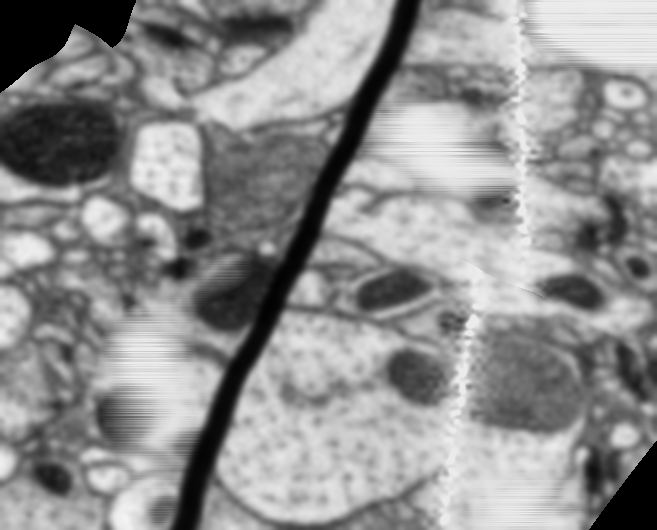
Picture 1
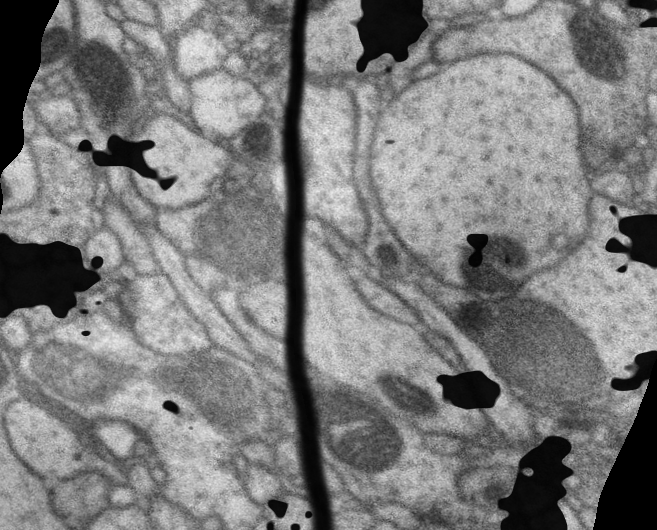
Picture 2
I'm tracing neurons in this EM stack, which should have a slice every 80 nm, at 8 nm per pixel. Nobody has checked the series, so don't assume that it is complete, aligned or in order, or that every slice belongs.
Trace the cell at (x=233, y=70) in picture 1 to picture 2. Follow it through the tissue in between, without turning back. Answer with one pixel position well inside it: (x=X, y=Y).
(x=102, y=250)

